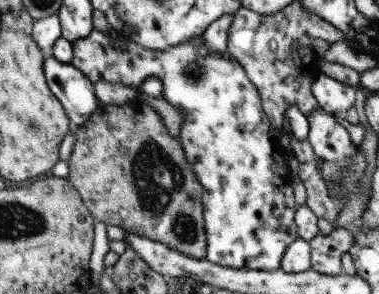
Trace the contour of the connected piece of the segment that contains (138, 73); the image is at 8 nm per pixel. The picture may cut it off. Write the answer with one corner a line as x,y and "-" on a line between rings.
94,29
89,32
87,36
74,40
72,45
73,58
70,63
75,66
75,68
78,68
89,79
91,84
98,81
105,81
111,82
111,84
123,84
123,86
141,89
145,78
151,78
152,76
153,78
157,78
162,84
163,90
161,98
165,98
169,104
175,106
175,108
181,112
183,125
181,125
181,133
179,133
178,139
183,146
183,150
185,150
187,162
193,166
202,186
202,213
204,218
204,234
207,239
206,259
219,266
236,269
279,270
282,265
282,256
286,253
287,247
299,238
298,227
295,224
295,214
298,206
295,204
294,191
291,189
295,175
289,170
287,158
289,153
279,144
278,139
269,137
269,130
271,130
270,121
263,111
262,101
259,97
259,93
257,93
257,88
251,85
251,81
249,81
245,69
227,51
214,52
214,50
209,50
208,46
204,44
202,36
194,36
191,40
182,42
182,44
178,44
167,50
150,50
136,42
130,41
129,38
125,38
123,34
114,29
110,32
101,32

